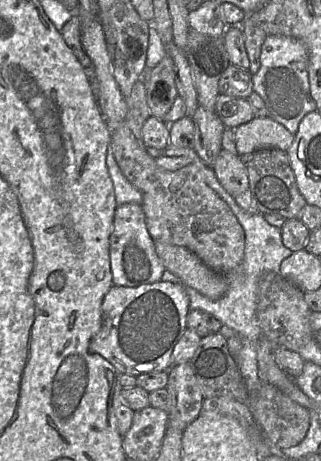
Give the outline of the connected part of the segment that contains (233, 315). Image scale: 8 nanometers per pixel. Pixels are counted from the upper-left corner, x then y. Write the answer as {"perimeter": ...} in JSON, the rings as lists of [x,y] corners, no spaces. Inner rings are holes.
{"perimeter":[[[230,194],[223,195],[222,199],[230,207],[245,233],[244,259],[239,266],[226,274],[230,287],[220,299],[211,300],[188,286],[185,286],[185,290],[190,309],[202,310],[213,315],[222,325],[237,331],[244,337],[243,347],[239,351],[240,357],[236,357],[235,362],[245,378],[247,388],[252,390],[261,384],[256,353],[256,339],[263,334],[256,317],[258,280],[263,272],[279,272],[282,261],[291,256],[293,252],[283,244],[281,229],[269,224],[262,213],[249,213],[237,204],[235,198]]]}

